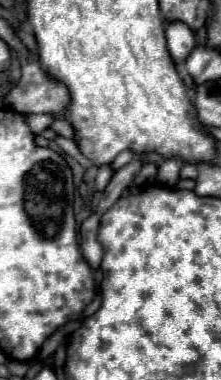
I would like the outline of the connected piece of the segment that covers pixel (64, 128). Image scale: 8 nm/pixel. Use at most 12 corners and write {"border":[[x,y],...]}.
{"border":[[55,116],[53,130],[57,134],[75,138],[75,130],[65,118]]}

